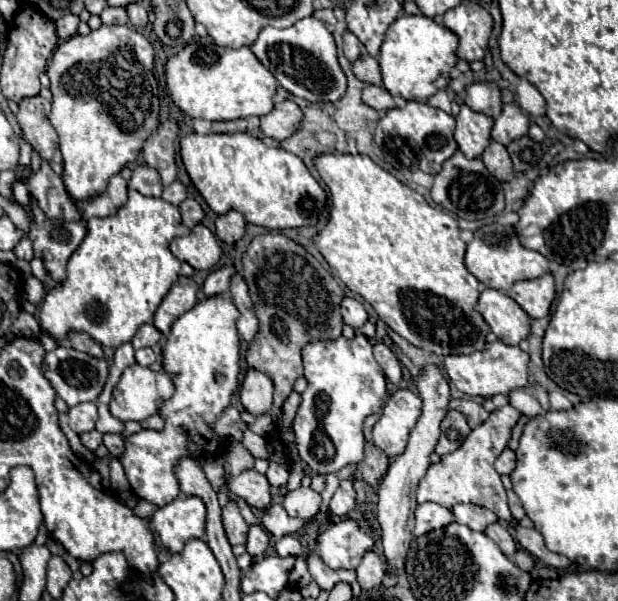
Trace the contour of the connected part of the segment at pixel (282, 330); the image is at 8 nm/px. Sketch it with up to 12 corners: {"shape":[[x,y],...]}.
{"shape":[[280,232],[242,272],[260,318],[246,362],[280,406],[302,348],[342,334],[342,286]]}

